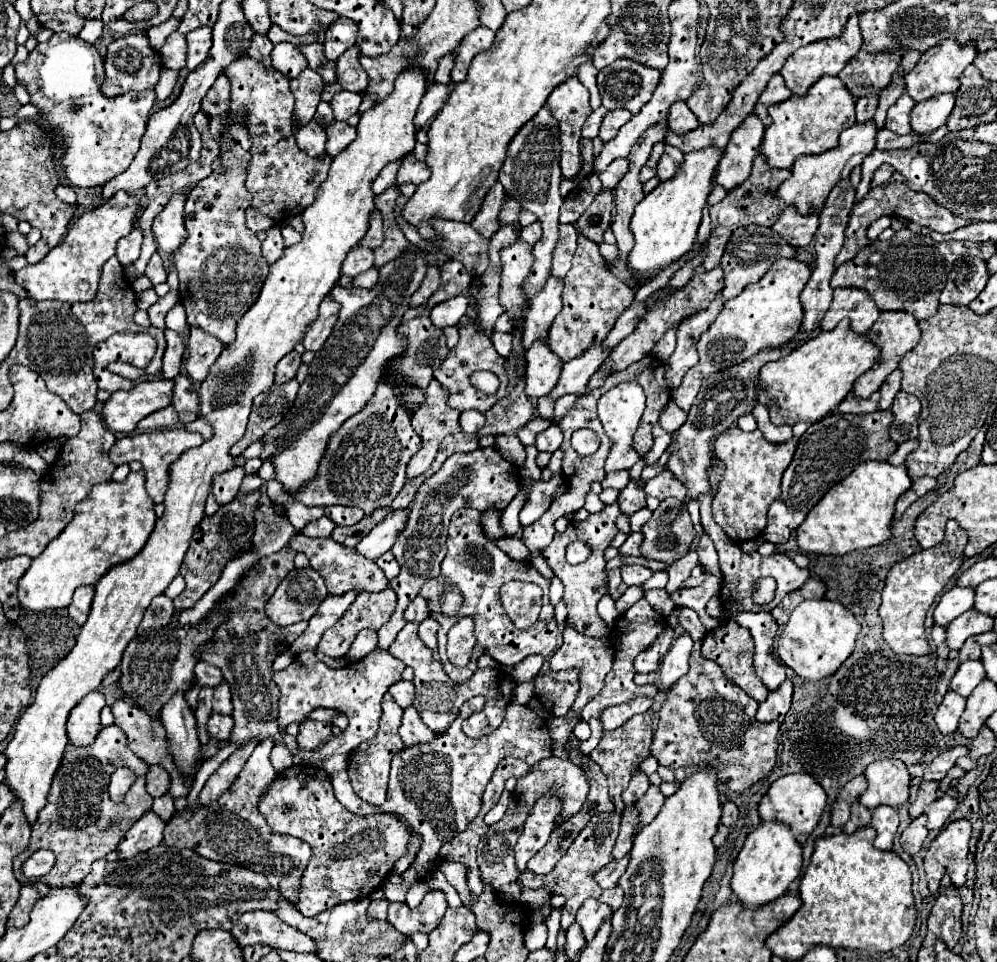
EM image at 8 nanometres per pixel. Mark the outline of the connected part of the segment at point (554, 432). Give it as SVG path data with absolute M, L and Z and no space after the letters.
M551 424L547 430L537 434L535 446L537 450L543 450L543 452L555 452L561 446L561 440L563 440L563 432L559 430L557 424Z

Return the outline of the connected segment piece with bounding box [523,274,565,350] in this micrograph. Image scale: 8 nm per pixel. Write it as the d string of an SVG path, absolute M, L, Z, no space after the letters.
M549 274L545 286L533 296L529 304L529 312L525 316L525 328L523 328L525 350L529 348L529 344L533 344L533 340L539 340L539 336L547 336L549 324L561 310L563 288L565 288L563 278Z

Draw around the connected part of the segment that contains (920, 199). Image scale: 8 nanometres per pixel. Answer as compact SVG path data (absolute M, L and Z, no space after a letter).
M895 172L889 182L871 188L869 194L867 194L861 202L857 202L857 204L853 206L853 210L851 210L851 214L849 214L849 224L847 224L847 230L845 230L845 244L843 244L843 248L841 248L839 256L837 256L837 266L843 264L843 262L847 262L847 260L851 260L851 258L855 258L857 252L859 252L863 246L869 244L869 240L867 240L867 236L865 236L865 230L867 230L867 226L869 226L873 220L877 220L877 218L881 218L881 216L895 216L895 218L901 218L901 220L907 220L907 222L917 222L917 224L927 226L927 228L933 228L933 230L937 230L937 232L953 232L953 230L957 230L957 228L961 228L961 226L967 226L967 224L973 222L973 220L969 220L969 218L955 216L955 214L949 212L947 208L939 206L939 204L937 204L935 200L931 200L931 196L927 196L925 192L913 192L913 190L907 186L907 180L905 180L899 172Z

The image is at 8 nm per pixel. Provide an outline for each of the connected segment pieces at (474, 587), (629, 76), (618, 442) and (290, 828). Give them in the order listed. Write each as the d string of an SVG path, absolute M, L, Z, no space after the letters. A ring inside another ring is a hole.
M461 508L453 514L451 524L449 524L449 534L447 534L447 556L441 564L441 578L439 580L429 580L423 584L421 592L419 592L429 608L431 608L431 618L439 622L439 656L441 656L441 664L443 670L449 674L449 678L455 684L463 684L467 682L475 670L477 670L477 658L483 652L491 652L491 656L497 658L499 664L503 666L515 666L517 662L521 662L525 656L529 654L541 654L541 656L549 656L555 646L557 646L557 622L553 616L553 606L549 602L549 580L545 580L537 570L529 570L529 564L525 562L513 562L499 546L497 540L491 540L485 536L483 526L481 526L481 512L479 510L471 510L471 508ZM447 580L451 582L463 596L465 602L461 606L461 612L457 614L459 618L463 616L471 616L475 620L475 636L477 636L477 644L473 648L473 656L469 660L467 666L459 668L453 666L447 660L445 654L445 642L447 642L447 630L455 624L455 622L447 622L441 612L439 612L439 600L437 596L441 594L441 582ZM511 580L523 580L523 582L535 582L543 588L543 605L541 608L541 616L539 620L529 626L527 630L519 630L515 628L515 624L509 620L507 614L503 614L503 606L499 600L499 588L505 582Z
M617 58L597 74L597 86L607 110L625 108L637 114L653 96L661 72L637 60Z
M621 382L621 384L617 384L615 388L611 388L609 392L605 392L599 398L599 404L597 404L599 420L603 422L605 434L613 442L611 450L609 450L609 456L607 456L607 462L605 462L607 472L629 470L639 460L639 454L633 448L633 435L643 415L645 403L646 396L643 394L643 388L637 382Z
M299 764L291 766L277 774L273 784L263 792L259 798L259 812L265 816L267 824L273 832L279 834L291 834L311 846L311 860L305 868L299 900L293 902L295 908L301 910L303 916L317 916L323 910L329 910L337 904L361 900L369 896L373 890L379 890L383 880L393 870L395 860L407 854L411 830L395 816L395 814L373 814L373 816L355 816L351 814L333 794L333 784L329 776L321 768L315 768L311 764Z

